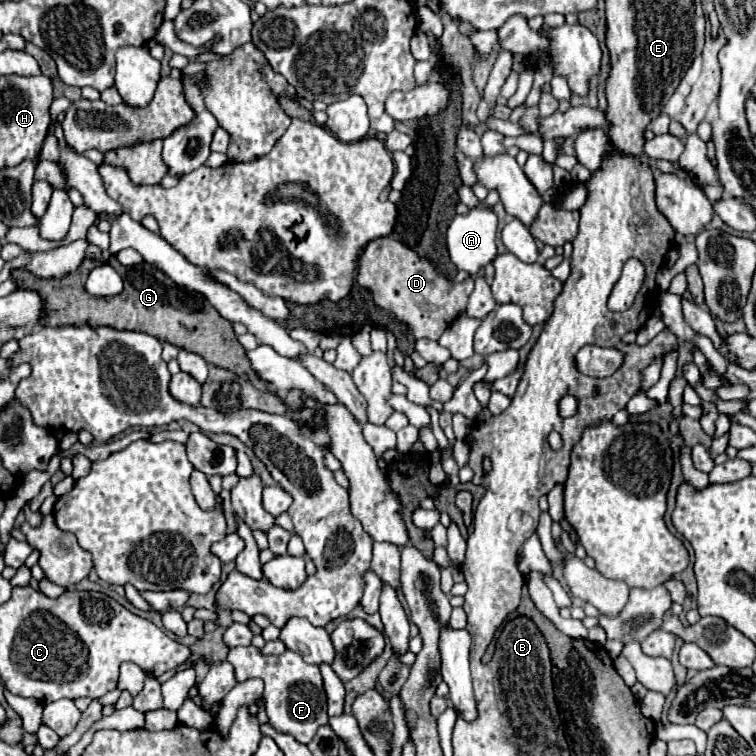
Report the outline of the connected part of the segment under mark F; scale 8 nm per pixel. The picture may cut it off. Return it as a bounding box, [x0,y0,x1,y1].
[227,646,327,744]

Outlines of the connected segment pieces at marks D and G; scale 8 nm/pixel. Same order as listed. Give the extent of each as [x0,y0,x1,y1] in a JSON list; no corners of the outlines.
[[357,236,473,340],[11,256,261,390]]

